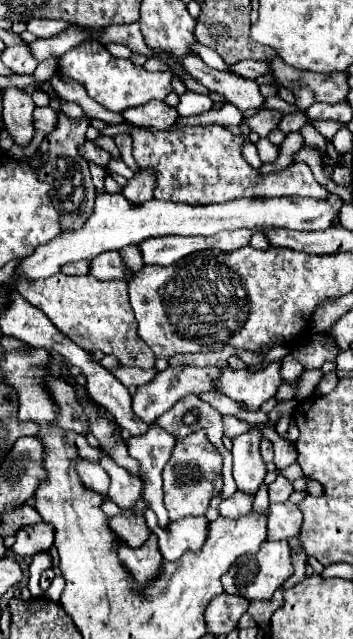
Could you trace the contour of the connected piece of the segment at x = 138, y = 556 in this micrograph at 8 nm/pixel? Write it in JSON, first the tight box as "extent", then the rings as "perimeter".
{"extent":[118,534,164,586],"perimeter":[[[150,534],[148,542],[142,548],[128,548],[124,542],[120,542],[118,556],[120,556],[122,564],[132,572],[134,580],[140,586],[148,584],[148,580],[154,580],[160,572],[162,562],[164,562],[158,552],[158,544],[156,544],[154,534]]]}

